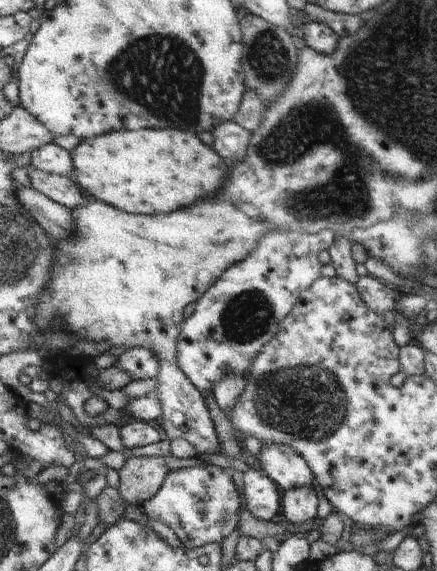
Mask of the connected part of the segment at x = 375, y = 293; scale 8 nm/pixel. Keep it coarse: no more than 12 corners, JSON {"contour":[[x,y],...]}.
{"contour":[[372,276],[356,280],[362,302],[382,314],[394,310],[398,292]]}

